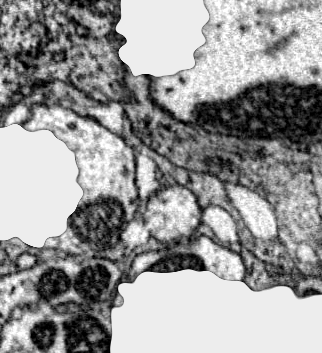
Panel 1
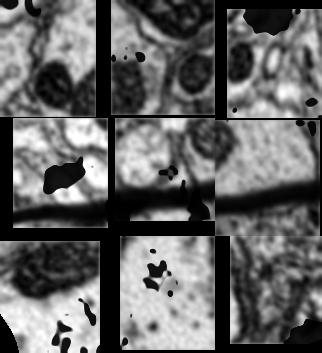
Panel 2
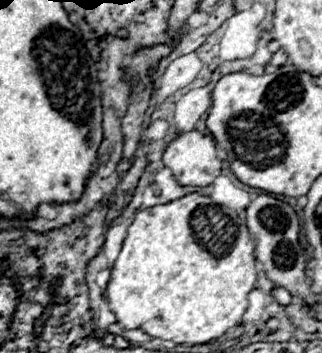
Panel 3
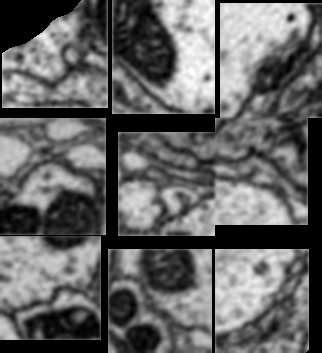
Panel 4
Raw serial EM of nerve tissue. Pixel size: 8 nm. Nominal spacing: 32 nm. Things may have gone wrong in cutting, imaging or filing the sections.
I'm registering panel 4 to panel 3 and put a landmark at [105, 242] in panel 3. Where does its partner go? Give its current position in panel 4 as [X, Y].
[228, 165]

